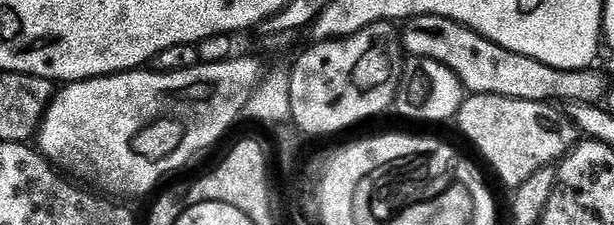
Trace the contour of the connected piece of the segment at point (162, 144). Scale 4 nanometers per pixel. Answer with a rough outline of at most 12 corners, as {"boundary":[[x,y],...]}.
{"boundary":[[247,56],[64,85],[35,137],[145,196],[244,113]]}

